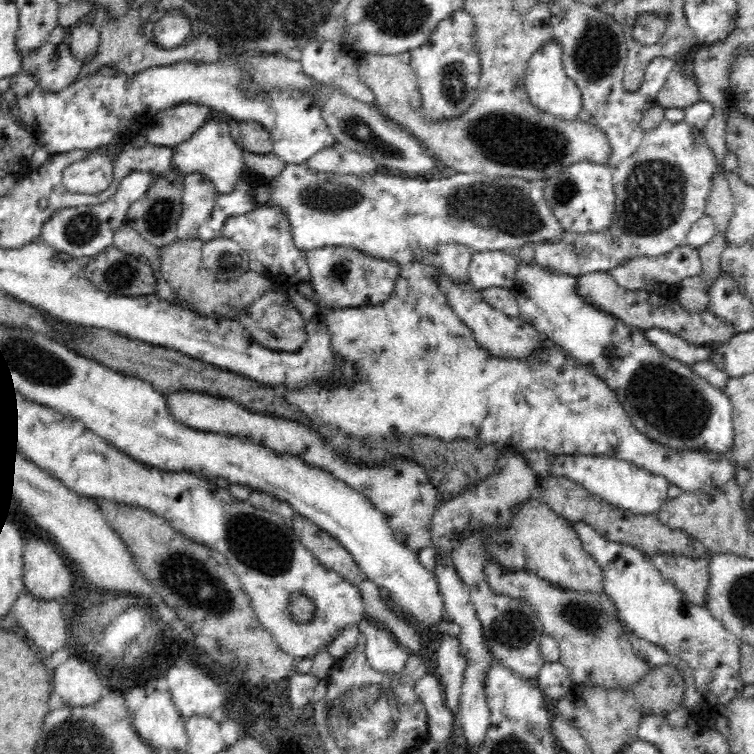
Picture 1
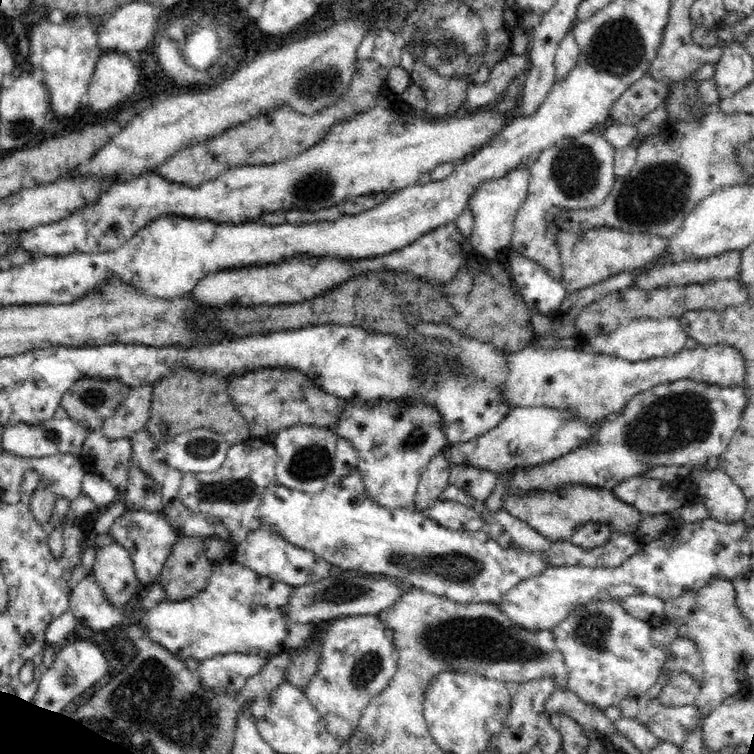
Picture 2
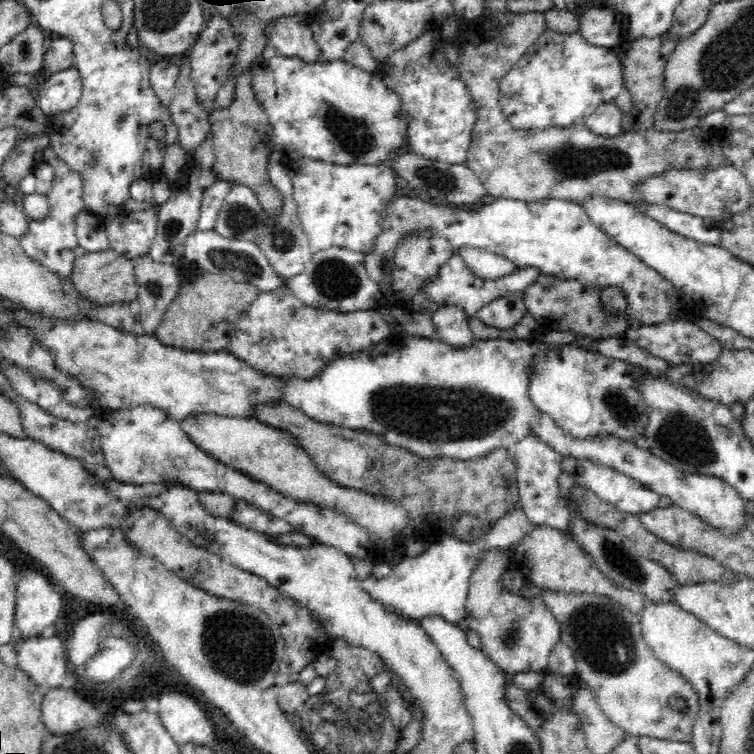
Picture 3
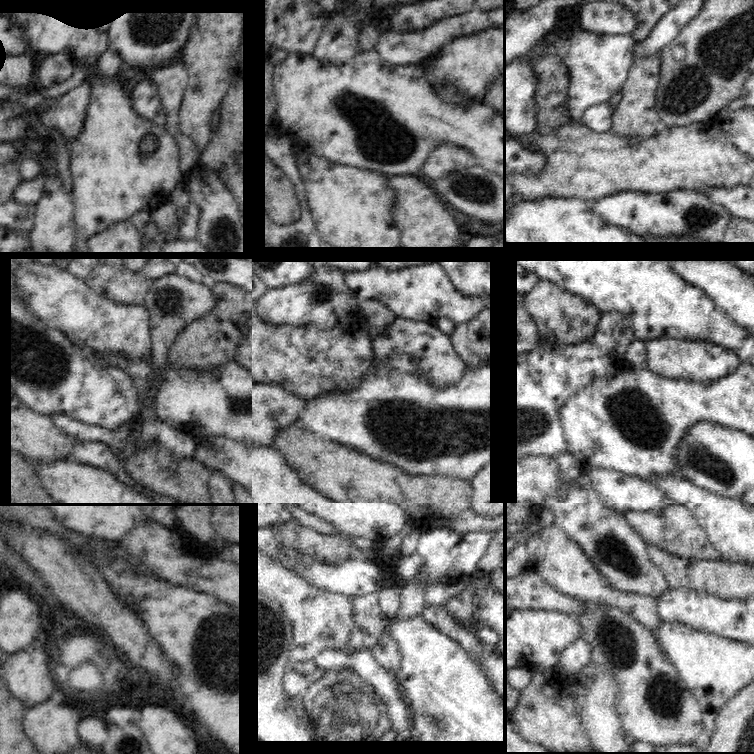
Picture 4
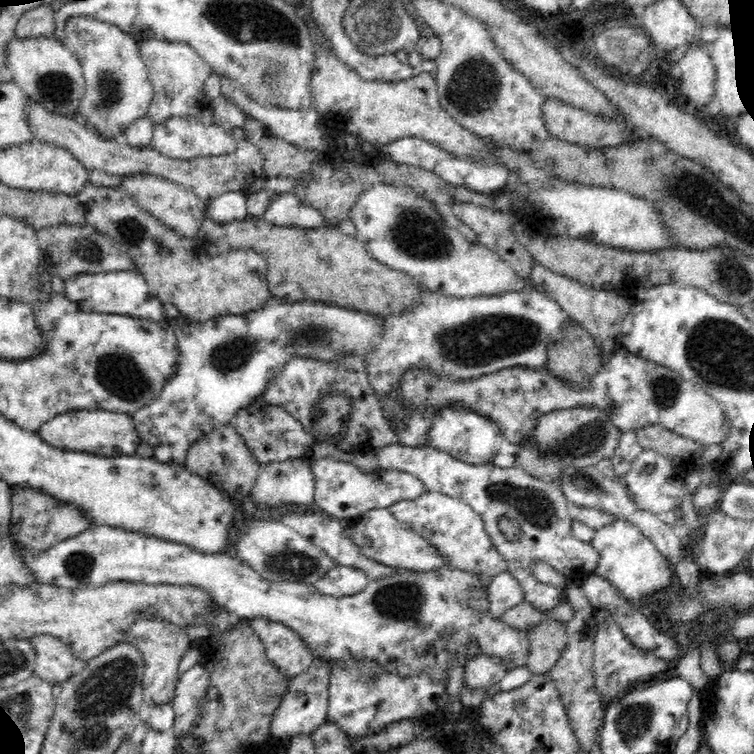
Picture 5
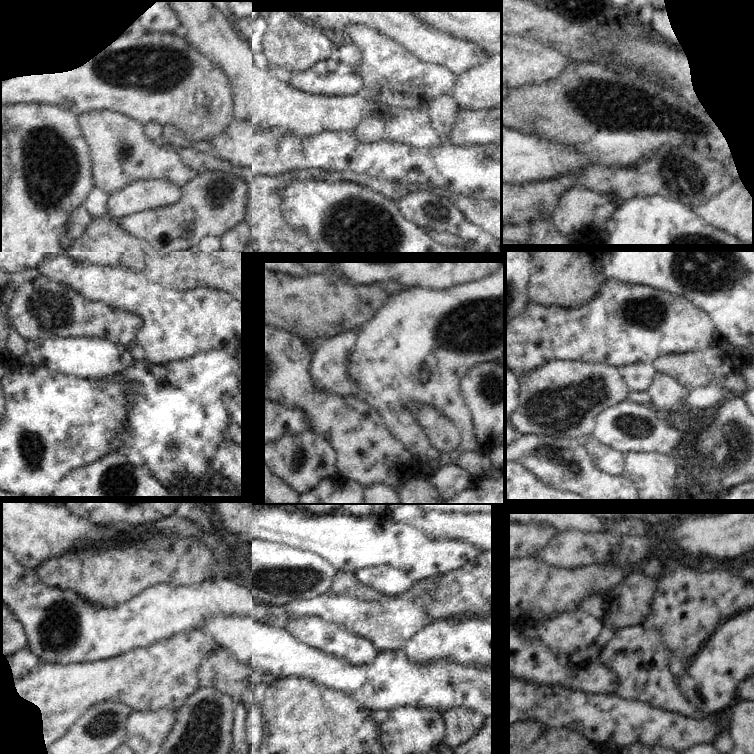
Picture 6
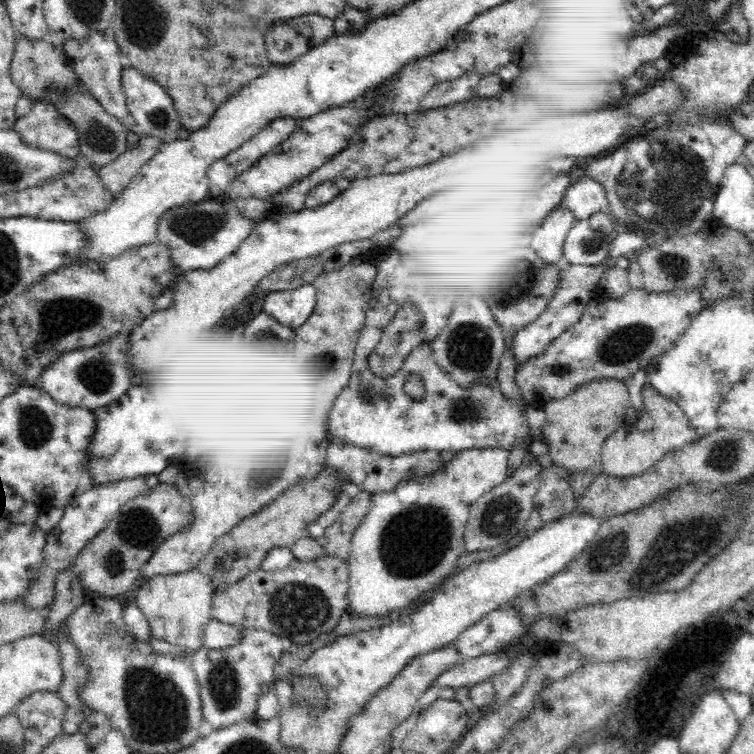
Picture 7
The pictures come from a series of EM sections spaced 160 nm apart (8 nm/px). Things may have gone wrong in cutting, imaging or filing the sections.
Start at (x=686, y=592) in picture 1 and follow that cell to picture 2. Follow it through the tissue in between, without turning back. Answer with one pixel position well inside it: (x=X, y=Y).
(x=665, y=271)

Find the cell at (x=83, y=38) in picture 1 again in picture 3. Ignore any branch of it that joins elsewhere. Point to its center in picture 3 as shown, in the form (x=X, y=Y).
(x=60, y=92)

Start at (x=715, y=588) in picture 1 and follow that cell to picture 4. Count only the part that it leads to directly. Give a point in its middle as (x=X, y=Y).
(x=740, y=621)

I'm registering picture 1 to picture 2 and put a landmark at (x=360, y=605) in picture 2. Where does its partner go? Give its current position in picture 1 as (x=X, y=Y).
(x=426, y=154)

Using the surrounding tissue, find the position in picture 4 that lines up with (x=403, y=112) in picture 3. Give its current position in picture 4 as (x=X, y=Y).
(x=416, y=107)

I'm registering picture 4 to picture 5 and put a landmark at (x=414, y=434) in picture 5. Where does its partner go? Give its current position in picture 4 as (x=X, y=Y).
(x=334, y=326)

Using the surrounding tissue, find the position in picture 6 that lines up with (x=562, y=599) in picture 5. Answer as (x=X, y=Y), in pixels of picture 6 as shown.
(x=619, y=557)

